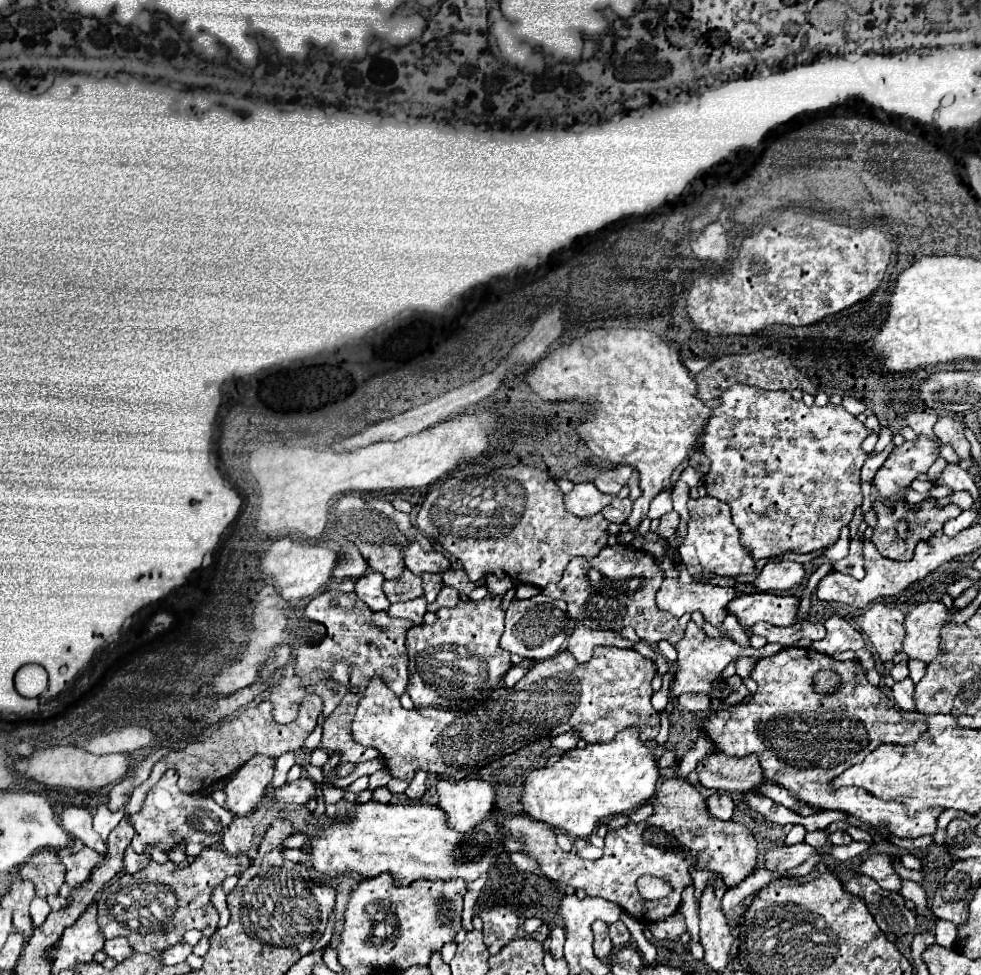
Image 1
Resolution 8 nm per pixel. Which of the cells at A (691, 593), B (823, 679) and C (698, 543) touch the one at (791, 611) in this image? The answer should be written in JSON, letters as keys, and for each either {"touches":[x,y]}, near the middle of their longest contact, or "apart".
{"A":{"touches":[729,602]},"B":"apart","C":"apart"}

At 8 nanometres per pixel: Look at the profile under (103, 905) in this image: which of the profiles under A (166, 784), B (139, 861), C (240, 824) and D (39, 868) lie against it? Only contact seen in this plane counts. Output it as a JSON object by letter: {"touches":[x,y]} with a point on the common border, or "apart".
{"A":{"touches":[206,848]},"B":{"touches":[140,869]},"C":{"touches":[233,854]},"D":"apart"}

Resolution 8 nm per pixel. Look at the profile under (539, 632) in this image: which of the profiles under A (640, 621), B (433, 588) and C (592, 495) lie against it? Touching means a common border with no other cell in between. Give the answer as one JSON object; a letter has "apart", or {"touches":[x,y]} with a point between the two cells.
{"A":{"touches":[562,600]},"B":"apart","C":"apart"}

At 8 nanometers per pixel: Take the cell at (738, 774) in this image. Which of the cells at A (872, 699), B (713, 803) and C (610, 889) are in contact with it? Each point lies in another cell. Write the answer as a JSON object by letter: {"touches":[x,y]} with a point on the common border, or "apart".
{"A":{"touches":[744,757]},"B":{"touches":[723,793]},"C":{"touches":[704,757]}}

